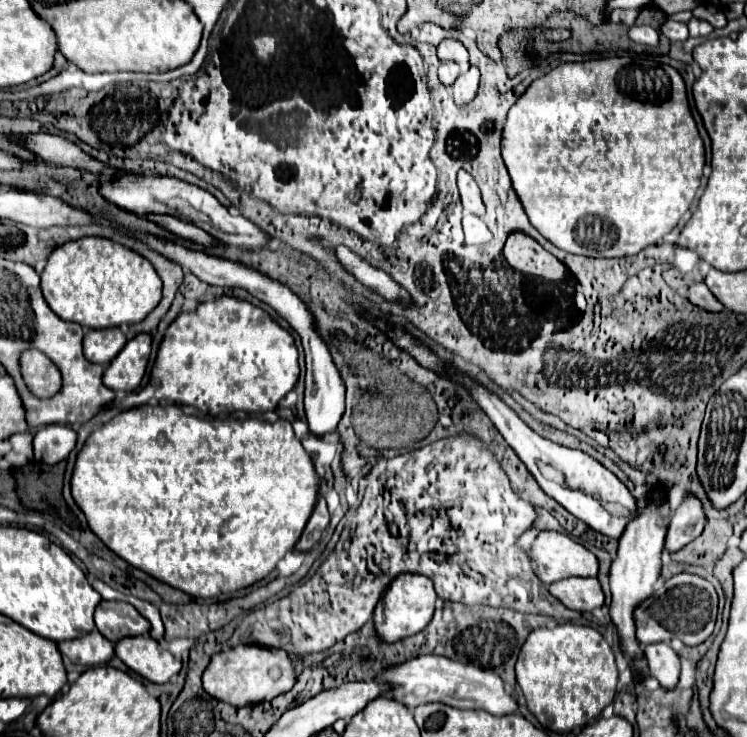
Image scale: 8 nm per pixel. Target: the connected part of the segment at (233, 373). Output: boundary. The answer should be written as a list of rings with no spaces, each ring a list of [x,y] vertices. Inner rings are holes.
[[[223,295],[215,301],[199,303],[195,311],[179,313],[165,331],[148,384],[139,393],[115,399],[113,405],[107,405],[107,409],[128,409],[152,402],[175,401],[183,405],[193,405],[199,411],[207,413],[231,413],[237,409],[249,413],[265,413],[275,409],[277,403],[295,387],[299,379],[297,359],[299,353],[293,335],[279,323],[275,323],[269,313],[245,299]]]

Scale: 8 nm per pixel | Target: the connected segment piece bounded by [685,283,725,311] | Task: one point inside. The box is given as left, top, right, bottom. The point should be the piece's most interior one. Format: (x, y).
(697, 293)

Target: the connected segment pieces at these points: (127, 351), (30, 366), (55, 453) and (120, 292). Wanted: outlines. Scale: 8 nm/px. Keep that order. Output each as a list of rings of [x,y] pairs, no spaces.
[[[141,333],[131,341],[127,341],[125,349],[105,369],[103,383],[113,391],[125,393],[135,391],[145,375],[149,351],[151,351],[151,335],[147,333]]]
[[[27,349],[19,357],[19,365],[23,381],[33,395],[49,398],[60,390],[62,377],[57,365],[53,365],[53,361],[39,349]]]
[[[47,425],[33,435],[33,457],[35,461],[55,465],[71,453],[75,447],[77,435],[67,425]]]
[[[83,237],[59,245],[41,273],[41,291],[49,307],[65,321],[91,329],[143,321],[162,298],[162,281],[151,261],[105,237]]]

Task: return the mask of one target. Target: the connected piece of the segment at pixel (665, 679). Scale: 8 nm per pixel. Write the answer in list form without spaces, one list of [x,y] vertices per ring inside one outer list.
[[[655,643],[645,647],[649,663],[649,675],[655,677],[661,687],[673,689],[679,681],[679,655],[667,643]]]

